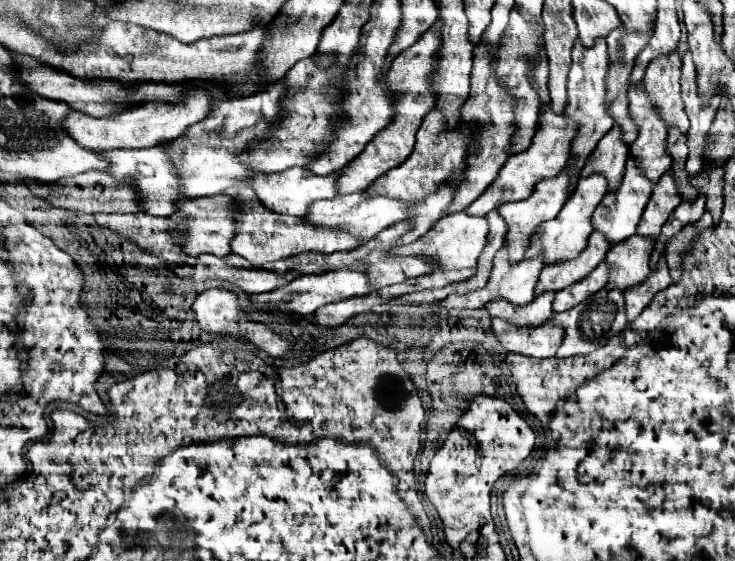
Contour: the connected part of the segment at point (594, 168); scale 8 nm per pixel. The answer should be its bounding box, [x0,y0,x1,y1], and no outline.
[581,126,629,190]

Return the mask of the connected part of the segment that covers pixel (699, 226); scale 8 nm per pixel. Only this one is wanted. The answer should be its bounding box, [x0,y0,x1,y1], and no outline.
[665,210,713,274]

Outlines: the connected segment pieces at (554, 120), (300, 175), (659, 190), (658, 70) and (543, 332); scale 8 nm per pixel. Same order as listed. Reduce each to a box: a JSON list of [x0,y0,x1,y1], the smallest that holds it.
[[467,106,577,216],[253,168,341,216],[637,170,681,238],[645,50,689,132],[491,318,563,358]]

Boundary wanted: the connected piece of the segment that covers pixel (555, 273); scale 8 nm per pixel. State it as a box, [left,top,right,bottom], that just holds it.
[535,230,609,294]

